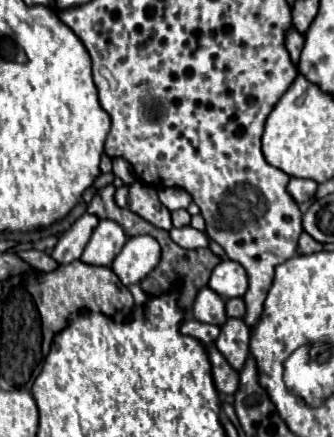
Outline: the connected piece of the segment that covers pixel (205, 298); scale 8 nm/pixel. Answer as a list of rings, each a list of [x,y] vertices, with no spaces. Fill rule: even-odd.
[[[210,288],[198,290],[198,296],[194,300],[194,318],[206,324],[222,326],[222,322],[226,322],[224,300],[218,298],[218,294],[214,294]]]

